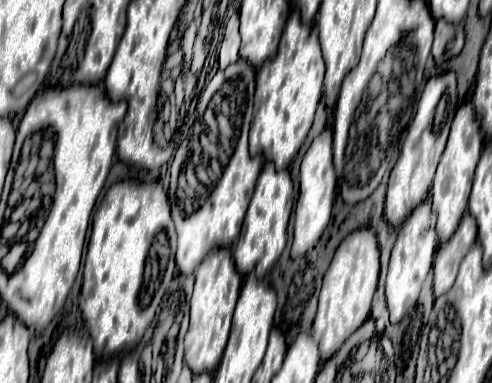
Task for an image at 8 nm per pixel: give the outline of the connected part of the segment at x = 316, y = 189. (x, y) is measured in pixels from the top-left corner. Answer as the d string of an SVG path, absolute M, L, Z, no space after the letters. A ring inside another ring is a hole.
M326 126L312 140L308 152L302 158L302 166L300 166L300 196L294 208L294 244L292 244L294 258L306 254L306 250L314 248L316 242L320 240L324 228L330 222L334 190L336 190L336 174L332 166L332 128Z

